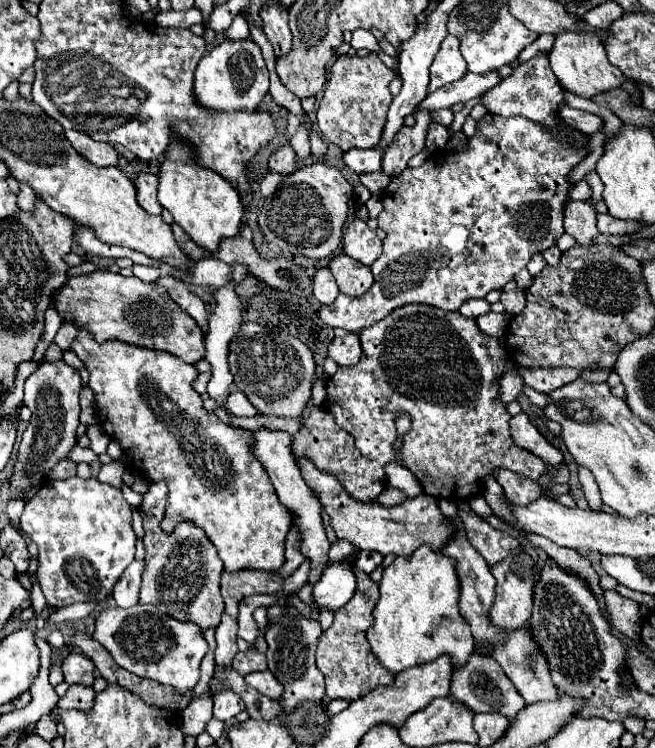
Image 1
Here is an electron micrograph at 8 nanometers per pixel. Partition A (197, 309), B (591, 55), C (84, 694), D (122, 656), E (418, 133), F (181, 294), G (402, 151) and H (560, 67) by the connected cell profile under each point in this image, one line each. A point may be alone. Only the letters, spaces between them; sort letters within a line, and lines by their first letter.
A F
B H
C
D
E G

